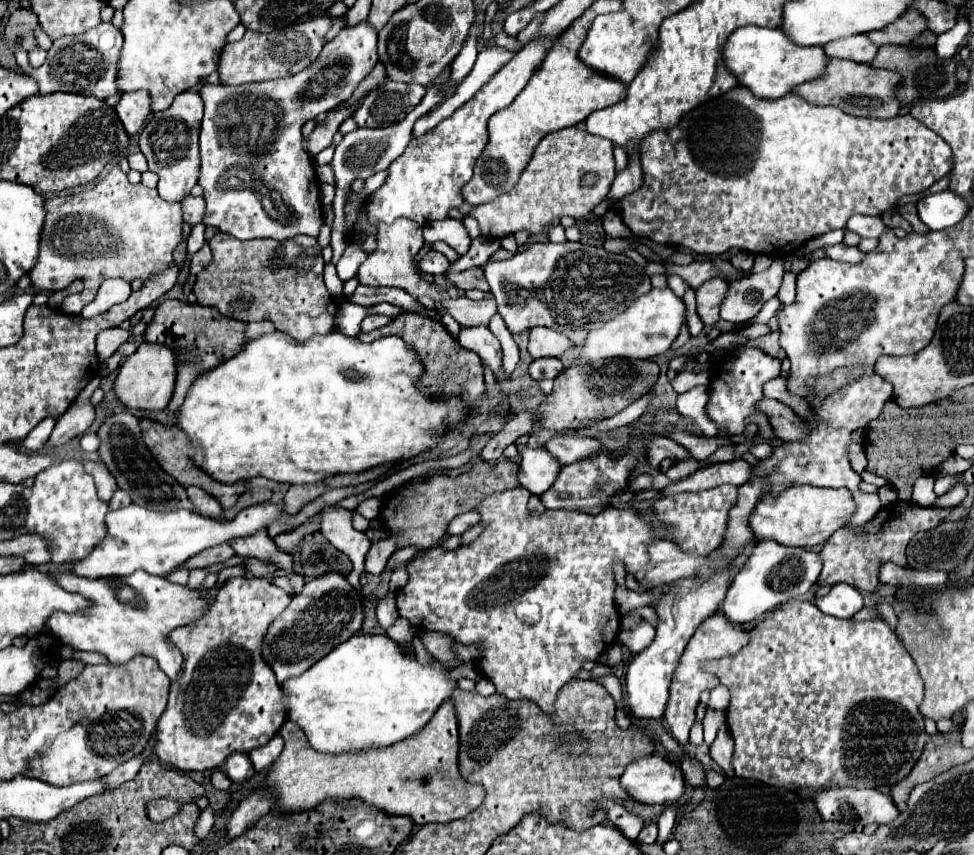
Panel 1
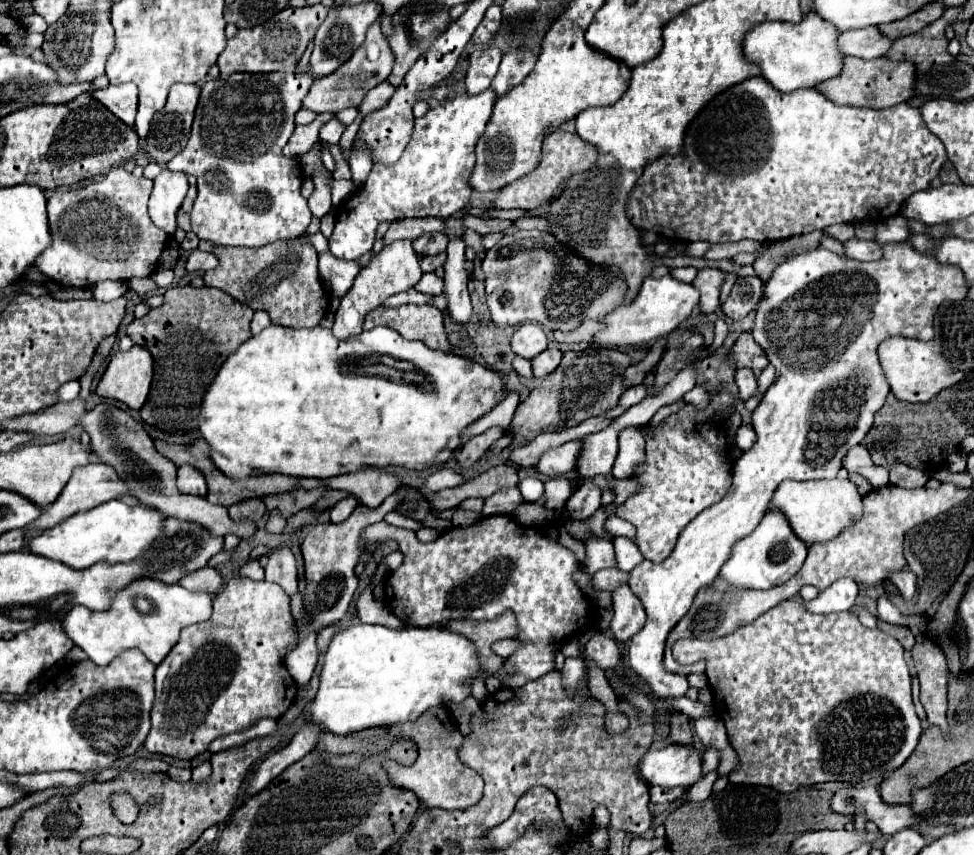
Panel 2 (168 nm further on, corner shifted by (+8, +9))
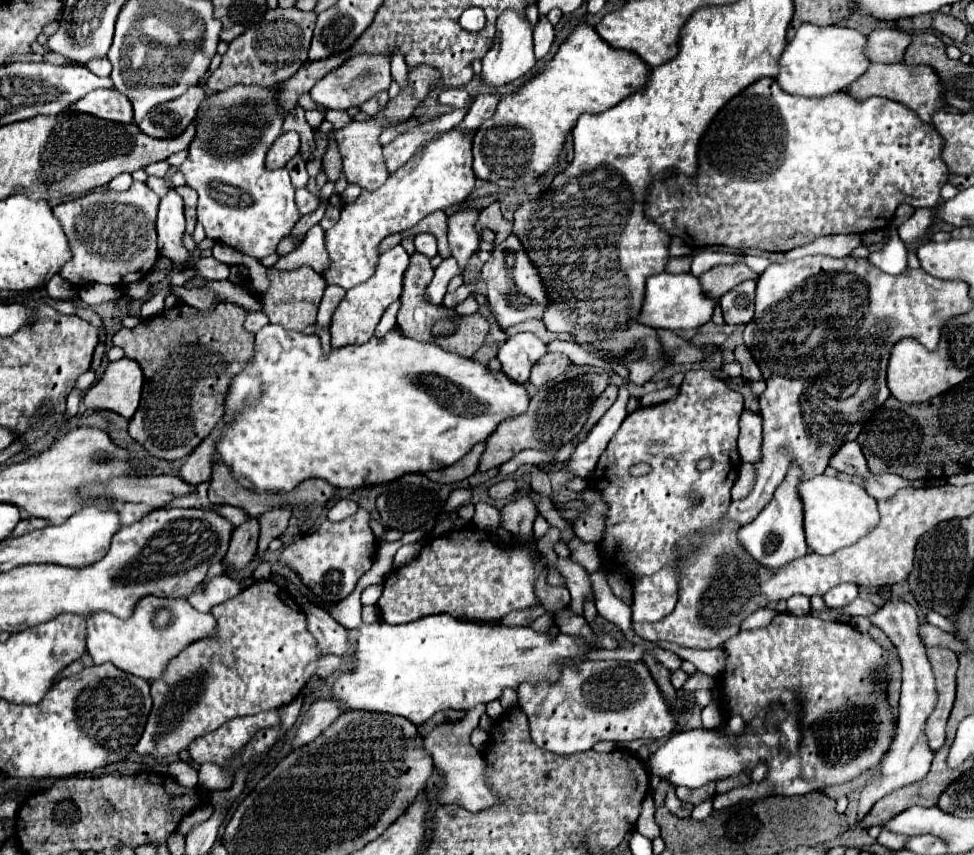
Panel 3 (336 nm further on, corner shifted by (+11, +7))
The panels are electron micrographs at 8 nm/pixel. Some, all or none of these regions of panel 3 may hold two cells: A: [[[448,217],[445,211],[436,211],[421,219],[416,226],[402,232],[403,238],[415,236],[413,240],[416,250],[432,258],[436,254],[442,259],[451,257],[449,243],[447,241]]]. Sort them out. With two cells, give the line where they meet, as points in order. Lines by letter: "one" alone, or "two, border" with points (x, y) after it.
A: two, border (415, 236), (419, 232), (429, 232), (436, 239), (437, 253)

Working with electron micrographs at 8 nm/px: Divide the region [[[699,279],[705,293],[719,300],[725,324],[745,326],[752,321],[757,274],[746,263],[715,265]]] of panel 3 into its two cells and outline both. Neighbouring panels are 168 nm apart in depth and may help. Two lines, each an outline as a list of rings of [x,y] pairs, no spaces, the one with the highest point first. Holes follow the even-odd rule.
[[[746,263],[715,265],[700,275],[700,283],[708,295],[719,300],[722,295],[746,280],[757,280],[757,274]]]
[[[746,280],[733,287],[719,299],[725,324],[745,326],[752,321],[755,313],[755,290],[757,280]]]

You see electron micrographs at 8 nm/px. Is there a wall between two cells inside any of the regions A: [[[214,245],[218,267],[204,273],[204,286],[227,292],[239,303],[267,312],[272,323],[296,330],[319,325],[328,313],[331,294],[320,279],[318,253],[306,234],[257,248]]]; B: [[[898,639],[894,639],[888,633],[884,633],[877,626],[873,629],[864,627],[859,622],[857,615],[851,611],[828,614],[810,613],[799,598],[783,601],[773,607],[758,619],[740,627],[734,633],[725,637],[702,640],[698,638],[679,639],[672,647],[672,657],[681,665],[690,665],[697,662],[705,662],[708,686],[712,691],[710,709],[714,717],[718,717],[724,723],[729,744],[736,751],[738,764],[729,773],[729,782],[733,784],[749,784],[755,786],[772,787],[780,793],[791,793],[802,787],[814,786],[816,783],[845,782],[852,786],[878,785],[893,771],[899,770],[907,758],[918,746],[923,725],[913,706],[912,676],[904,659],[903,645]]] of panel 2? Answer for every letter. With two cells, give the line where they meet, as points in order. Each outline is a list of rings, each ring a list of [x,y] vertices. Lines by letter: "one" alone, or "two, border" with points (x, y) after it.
A: one
B: one

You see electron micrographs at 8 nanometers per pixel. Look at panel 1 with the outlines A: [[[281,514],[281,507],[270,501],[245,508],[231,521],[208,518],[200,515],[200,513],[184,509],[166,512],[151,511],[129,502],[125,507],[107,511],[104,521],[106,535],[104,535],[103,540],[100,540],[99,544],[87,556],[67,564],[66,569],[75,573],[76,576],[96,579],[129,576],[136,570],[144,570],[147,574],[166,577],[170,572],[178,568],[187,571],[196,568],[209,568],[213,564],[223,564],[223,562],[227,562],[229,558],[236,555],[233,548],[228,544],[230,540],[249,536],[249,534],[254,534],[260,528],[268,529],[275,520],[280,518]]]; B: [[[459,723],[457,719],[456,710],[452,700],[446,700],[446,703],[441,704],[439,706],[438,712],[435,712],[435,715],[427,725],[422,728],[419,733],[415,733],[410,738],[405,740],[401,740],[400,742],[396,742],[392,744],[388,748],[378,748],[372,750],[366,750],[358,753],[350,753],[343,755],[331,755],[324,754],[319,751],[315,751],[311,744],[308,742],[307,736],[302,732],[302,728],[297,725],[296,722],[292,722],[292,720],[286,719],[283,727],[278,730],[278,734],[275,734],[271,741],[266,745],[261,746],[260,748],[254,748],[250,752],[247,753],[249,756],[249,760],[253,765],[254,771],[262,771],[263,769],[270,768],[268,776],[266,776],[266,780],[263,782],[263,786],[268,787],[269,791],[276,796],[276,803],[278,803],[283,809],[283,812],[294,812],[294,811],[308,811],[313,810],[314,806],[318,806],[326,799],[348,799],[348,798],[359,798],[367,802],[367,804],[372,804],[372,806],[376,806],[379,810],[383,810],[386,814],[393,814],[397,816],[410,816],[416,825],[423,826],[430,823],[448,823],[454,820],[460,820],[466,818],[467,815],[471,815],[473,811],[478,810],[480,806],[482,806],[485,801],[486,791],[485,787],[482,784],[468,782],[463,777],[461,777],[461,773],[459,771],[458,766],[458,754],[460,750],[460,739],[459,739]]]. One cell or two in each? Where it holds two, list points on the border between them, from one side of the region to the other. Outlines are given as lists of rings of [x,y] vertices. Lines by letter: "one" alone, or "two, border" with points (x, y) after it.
A: two, border (227, 543), (218, 543), (203, 549), (187, 559), (180, 567)
B: two, border (278, 733), (283, 740), (283, 747), (270, 767)

